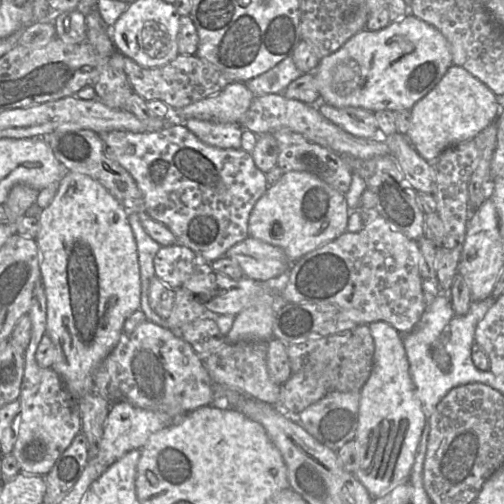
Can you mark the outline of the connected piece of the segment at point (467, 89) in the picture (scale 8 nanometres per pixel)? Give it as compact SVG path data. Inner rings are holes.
M452 64L439 82L411 107L411 123L404 135L420 156L426 161L434 160L444 149L473 138L490 122L496 121L500 111L496 96L466 69Z

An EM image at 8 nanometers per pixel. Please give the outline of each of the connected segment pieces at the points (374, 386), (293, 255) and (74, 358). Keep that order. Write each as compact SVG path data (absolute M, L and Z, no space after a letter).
M384 321L368 325L375 344L374 363L369 379L360 390L355 436L358 468L354 475L374 499L408 481L422 431L430 415L426 415L417 396L403 335Z
M283 173L254 205L248 220L249 237L281 248L294 263L347 231L350 210L344 195L310 173Z
M67 172L58 183L58 190L51 203L38 215L40 230L35 239L40 253L41 282L46 295L46 335L53 342L56 357L51 367L63 380L68 392L77 401L94 390L93 374L99 364L113 351L118 344L126 319L140 307L140 268L135 238L128 221L129 212L98 181L90 176Z

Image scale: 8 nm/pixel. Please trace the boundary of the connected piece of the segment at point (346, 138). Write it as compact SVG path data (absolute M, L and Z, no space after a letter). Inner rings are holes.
M283 93L255 96L250 107L241 118L239 125L256 135L272 133L280 128L288 128L301 134L308 141L319 144L340 155L351 155L361 159L369 159L390 153L379 128L372 138L354 136L325 118L317 109L319 102L320 99L317 99L314 104L306 104L299 100L289 99Z

